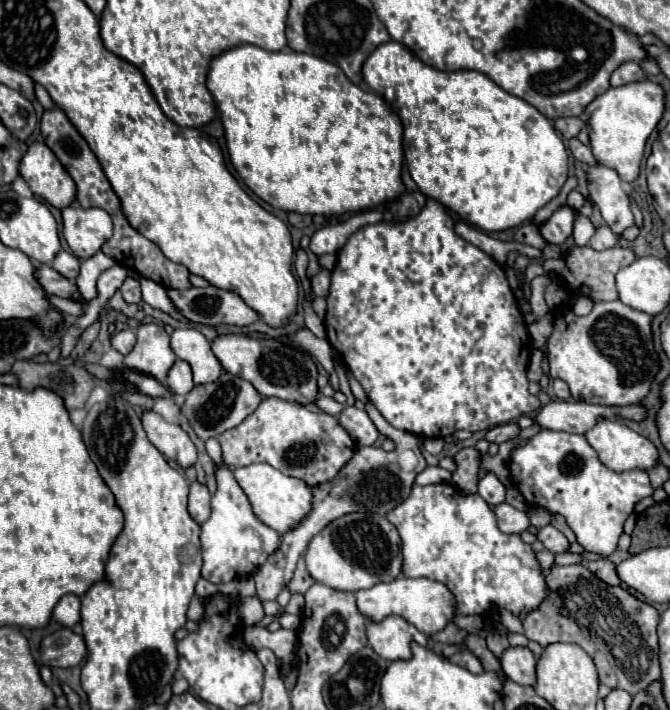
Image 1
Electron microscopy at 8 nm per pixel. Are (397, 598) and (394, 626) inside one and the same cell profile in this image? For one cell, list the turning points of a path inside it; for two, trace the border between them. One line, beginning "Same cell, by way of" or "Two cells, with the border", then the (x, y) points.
Two cells, with the border (367, 620), (380, 622), (386, 617), (395, 615), (402, 617), (402, 619), (414, 625), (418, 631), (430, 637)

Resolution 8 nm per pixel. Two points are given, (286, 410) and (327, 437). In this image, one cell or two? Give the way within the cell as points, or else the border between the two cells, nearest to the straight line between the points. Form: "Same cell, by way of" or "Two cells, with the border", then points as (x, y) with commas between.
Same cell, by way of (320, 437)

